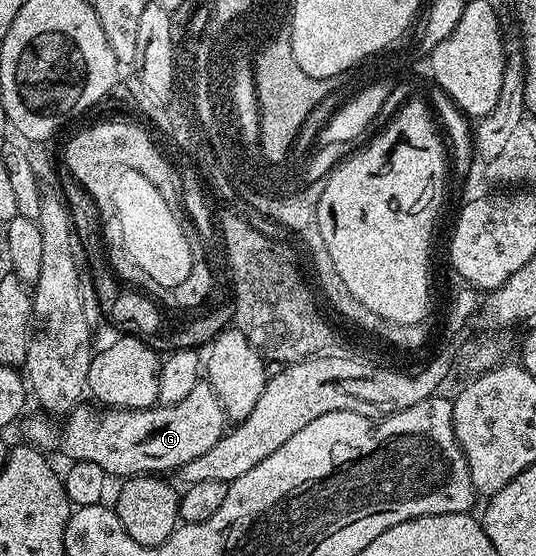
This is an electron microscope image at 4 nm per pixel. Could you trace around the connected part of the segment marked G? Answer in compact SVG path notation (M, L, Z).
M200 380L192 392L179 402L155 404L146 410L115 410L99 408L97 405L79 404L65 415L62 426L62 450L67 459L75 462L95 462L104 468L108 476L119 474L119 479L133 478L139 474L165 475L165 470L177 471L188 460L196 460L196 456L204 456L212 444L216 444L227 433L228 419L226 409L218 399L218 394L205 380Z

